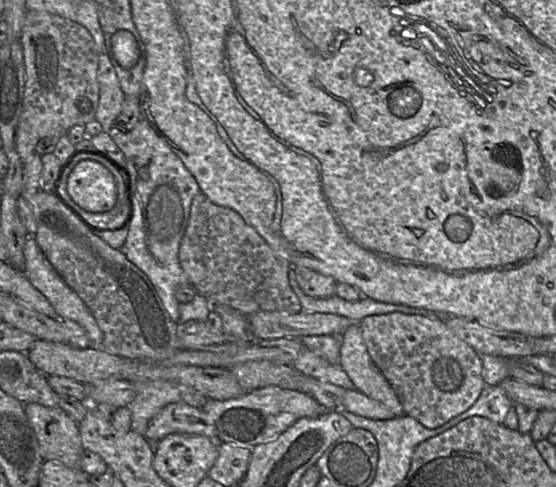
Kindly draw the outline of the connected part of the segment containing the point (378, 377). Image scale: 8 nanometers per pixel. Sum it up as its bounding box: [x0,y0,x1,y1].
[340,323,405,417]

